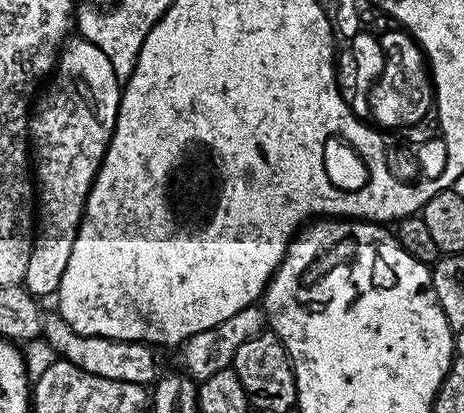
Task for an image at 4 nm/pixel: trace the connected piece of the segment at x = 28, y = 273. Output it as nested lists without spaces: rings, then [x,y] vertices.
[[[71,38],[64,43],[55,62],[53,75],[46,84],[42,89],[43,97],[41,92],[29,116],[29,148],[33,153],[33,180],[37,185],[37,231],[21,279],[22,287],[36,298],[54,297],[61,286],[61,274],[65,274],[65,266],[69,266],[69,254],[73,254],[73,242],[77,238],[79,224],[83,221],[87,195],[115,129],[121,95],[121,81],[114,73],[113,63],[93,42],[82,38]]]

